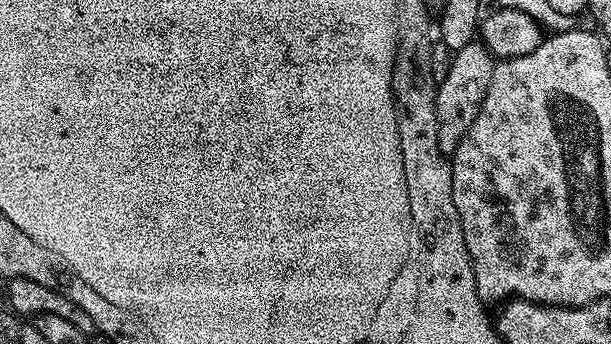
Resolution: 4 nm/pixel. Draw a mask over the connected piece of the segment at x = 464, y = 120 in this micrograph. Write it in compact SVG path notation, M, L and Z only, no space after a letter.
M473 42L452 53L450 70L446 78L442 78L442 82L436 86L438 146L444 153L451 154L458 150L462 138L466 138L466 130L470 130L474 118L478 118L482 98L486 98L486 90L490 86L493 67L494 58L483 43Z

